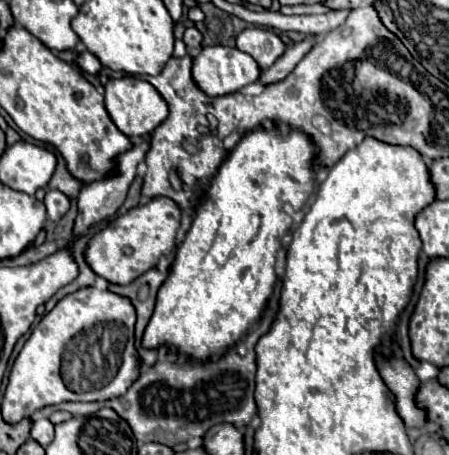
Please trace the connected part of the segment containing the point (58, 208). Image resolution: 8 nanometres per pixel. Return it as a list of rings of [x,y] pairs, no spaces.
[[[49,190],[43,204],[45,204],[47,216],[51,220],[61,220],[61,216],[69,210],[69,198],[59,190]]]

